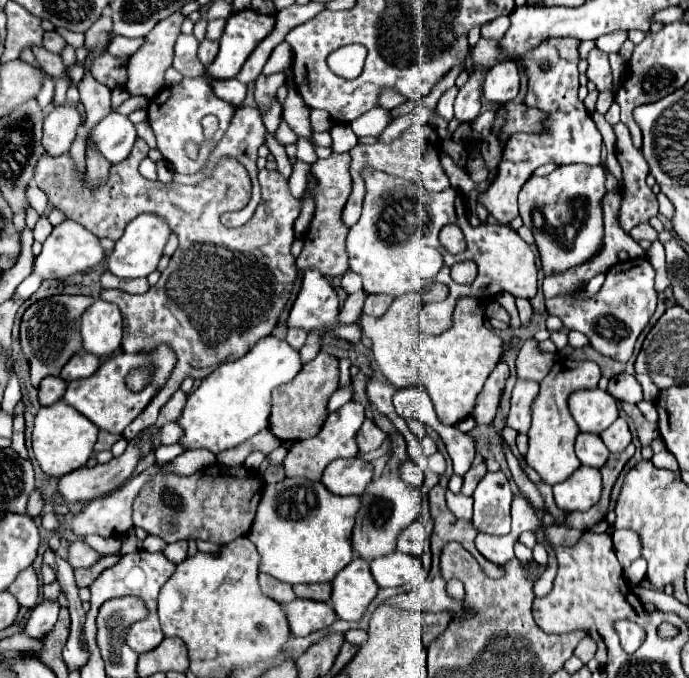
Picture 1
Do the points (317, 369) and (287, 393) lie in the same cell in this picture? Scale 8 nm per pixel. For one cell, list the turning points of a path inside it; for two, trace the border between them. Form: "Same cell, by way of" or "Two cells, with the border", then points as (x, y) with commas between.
Same cell, by way of (304, 381)

